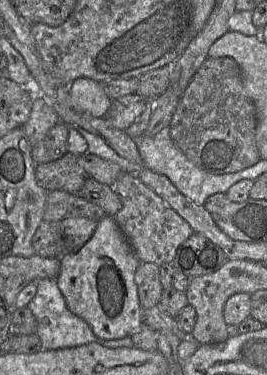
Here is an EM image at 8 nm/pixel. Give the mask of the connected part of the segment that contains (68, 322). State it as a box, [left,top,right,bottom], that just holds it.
[27,278,133,350]

